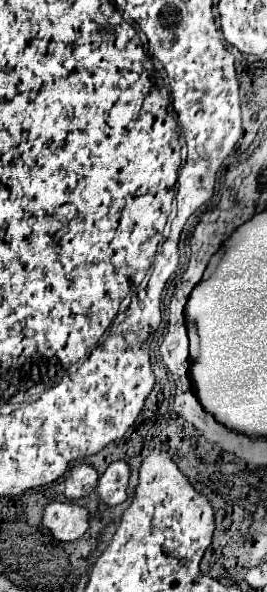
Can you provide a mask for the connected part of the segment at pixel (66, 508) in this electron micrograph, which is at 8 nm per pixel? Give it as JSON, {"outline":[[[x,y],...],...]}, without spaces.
{"outline":[[[51,503],[45,509],[43,525],[53,531],[55,539],[59,539],[59,541],[75,541],[75,539],[83,537],[85,531],[89,529],[89,511],[85,507],[81,507],[81,505],[77,505],[77,503]]]}

